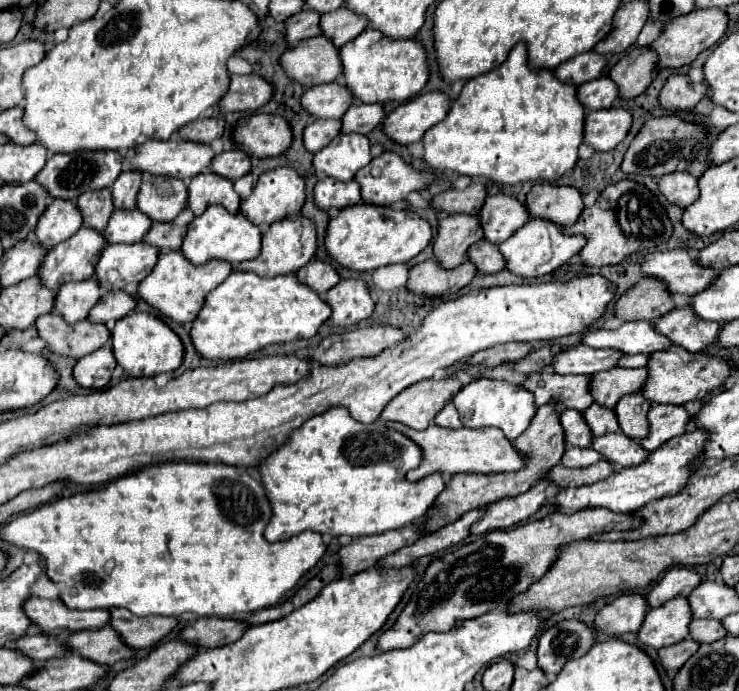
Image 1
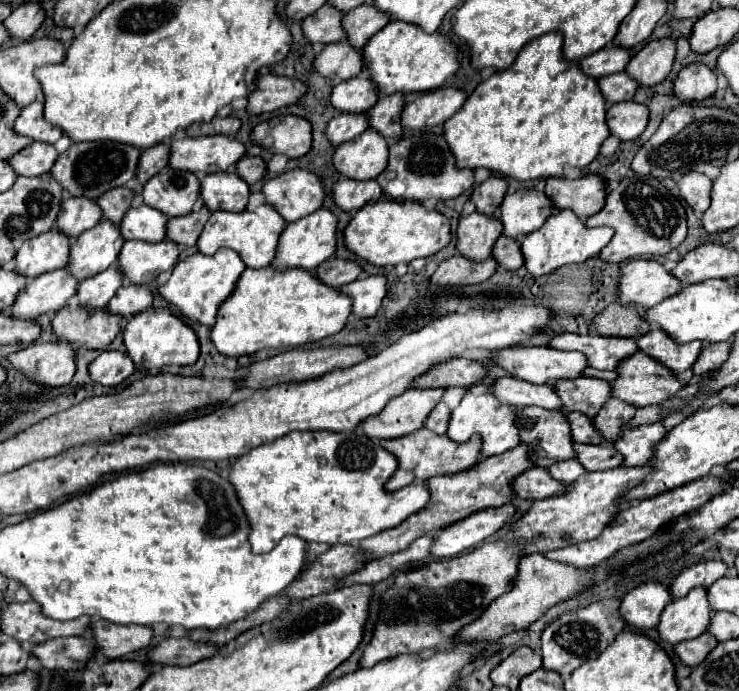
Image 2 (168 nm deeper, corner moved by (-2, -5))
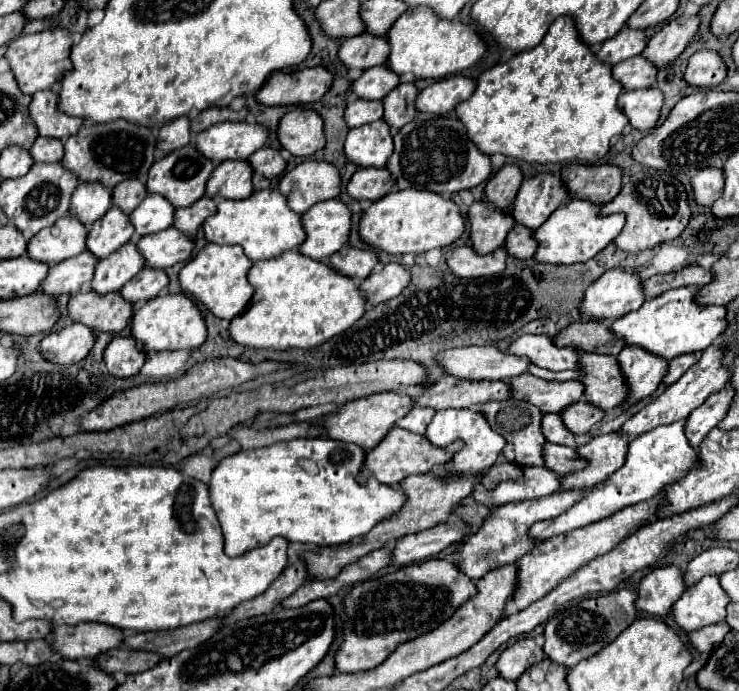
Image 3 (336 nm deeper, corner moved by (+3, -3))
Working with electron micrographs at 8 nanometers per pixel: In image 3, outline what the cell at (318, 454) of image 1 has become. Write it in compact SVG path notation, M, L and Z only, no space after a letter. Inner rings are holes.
M321 437L281 441L269 447L239 451L225 457L209 481L209 499L223 531L225 555L237 557L249 549L267 545L275 535L287 539L289 543L313 543L317 547L329 547L343 545L353 537L369 533L369 529L377 525L381 517L389 517L389 513L401 509L405 495L401 495L397 487L381 485L375 479L359 485L355 477L363 467L363 457L365 453L359 445Z

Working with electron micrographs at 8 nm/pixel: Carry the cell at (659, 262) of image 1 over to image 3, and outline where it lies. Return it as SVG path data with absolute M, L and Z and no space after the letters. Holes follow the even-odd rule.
M609 269L591 283L581 301L579 313L593 321L617 319L643 305L641 281L631 271Z

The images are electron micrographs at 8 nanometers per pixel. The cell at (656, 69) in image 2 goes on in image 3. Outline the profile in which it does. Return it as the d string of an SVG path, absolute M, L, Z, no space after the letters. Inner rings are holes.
M681 15L677 19L671 19L661 31L657 31L651 39L649 45L645 47L643 55L653 61L657 67L663 67L677 59L683 49L689 45L689 41L695 37L699 29L699 15Z

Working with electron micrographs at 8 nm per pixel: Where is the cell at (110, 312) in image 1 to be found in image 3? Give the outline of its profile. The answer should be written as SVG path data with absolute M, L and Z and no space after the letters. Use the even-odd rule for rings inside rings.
M143 267L127 285L123 285L121 295L131 303L149 301L161 295L161 291L165 291L167 285L169 285L169 277L163 269Z

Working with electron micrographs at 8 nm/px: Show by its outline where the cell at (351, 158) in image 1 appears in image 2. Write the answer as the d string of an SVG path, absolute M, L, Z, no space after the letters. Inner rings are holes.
M366 129L362 135L336 147L332 163L346 179L376 179L386 167L388 145L376 131Z

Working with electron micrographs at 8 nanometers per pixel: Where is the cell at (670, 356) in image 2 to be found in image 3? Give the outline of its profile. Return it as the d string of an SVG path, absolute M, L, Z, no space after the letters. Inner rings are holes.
M627 347L617 355L617 363L627 383L627 399L619 409L629 409L649 397L659 387L667 365L667 361L657 361L657 357L649 357L643 349Z

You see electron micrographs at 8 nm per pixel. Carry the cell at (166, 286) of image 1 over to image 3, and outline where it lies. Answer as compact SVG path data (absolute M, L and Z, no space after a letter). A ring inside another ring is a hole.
M205 245L179 273L181 289L201 301L215 317L233 319L247 309L253 297L253 285L247 281L247 273L253 267L253 261L243 253L241 245Z

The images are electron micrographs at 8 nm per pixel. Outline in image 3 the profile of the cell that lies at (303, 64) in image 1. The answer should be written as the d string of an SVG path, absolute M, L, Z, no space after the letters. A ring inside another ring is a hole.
M371 33L355 35L339 47L339 57L347 67L355 69L383 65L389 57L389 41L387 37L375 37Z

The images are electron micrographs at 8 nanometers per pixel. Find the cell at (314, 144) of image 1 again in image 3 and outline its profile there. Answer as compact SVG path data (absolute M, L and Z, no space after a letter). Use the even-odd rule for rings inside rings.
M353 99L347 105L345 121L349 127L367 125L373 121L379 121L383 117L383 101L367 101L367 99Z

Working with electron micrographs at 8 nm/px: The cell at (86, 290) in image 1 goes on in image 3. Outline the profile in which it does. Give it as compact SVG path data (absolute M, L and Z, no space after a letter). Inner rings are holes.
M137 233L125 247L117 249L111 257L105 257L97 263L95 277L93 277L93 291L97 293L111 293L121 289L129 279L133 279L143 267L145 259L137 251Z

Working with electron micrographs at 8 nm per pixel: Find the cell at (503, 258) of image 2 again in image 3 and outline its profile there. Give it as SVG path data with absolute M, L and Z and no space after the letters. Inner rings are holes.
M515 225L505 241L505 249L509 251L509 255L517 257L517 259L531 259L537 251L537 239L533 237L533 231L525 225Z

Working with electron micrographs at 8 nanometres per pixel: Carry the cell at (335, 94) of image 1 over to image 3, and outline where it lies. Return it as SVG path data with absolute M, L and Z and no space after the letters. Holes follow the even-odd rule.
M377 65L367 69L355 83L353 93L361 99L383 99L399 85L399 75L387 69L385 65Z

